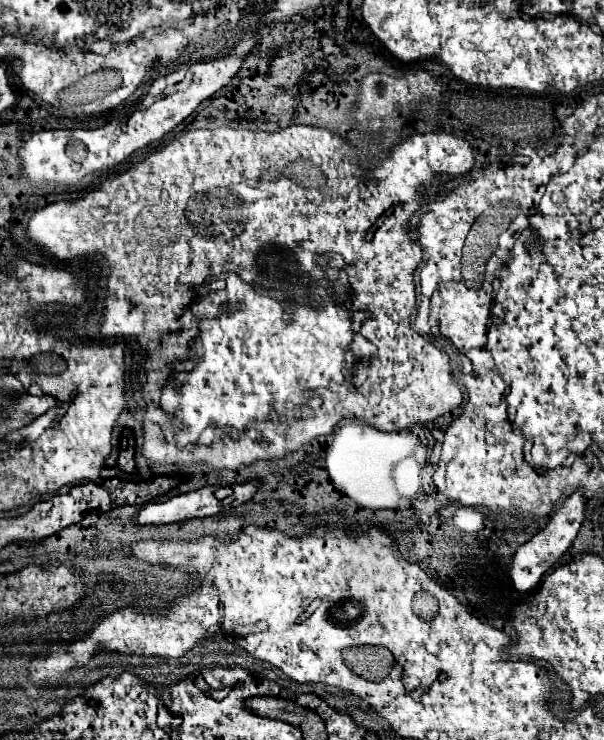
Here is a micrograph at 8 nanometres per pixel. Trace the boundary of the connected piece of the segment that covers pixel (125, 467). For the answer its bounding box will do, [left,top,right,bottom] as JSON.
[118,449,136,473]

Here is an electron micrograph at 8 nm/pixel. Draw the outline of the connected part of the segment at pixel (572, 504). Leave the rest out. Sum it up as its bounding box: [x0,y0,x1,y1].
[510,493,584,593]

